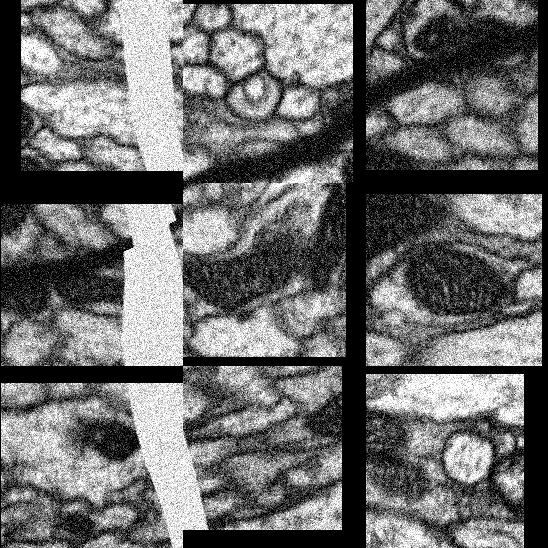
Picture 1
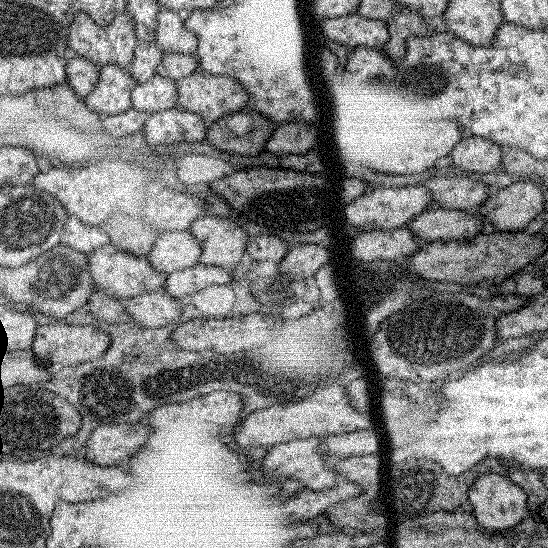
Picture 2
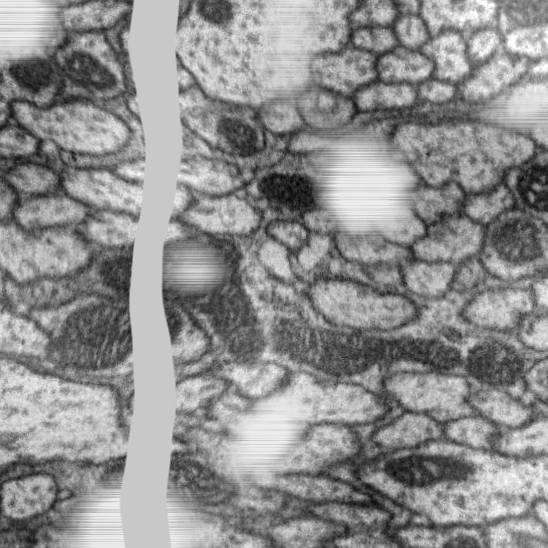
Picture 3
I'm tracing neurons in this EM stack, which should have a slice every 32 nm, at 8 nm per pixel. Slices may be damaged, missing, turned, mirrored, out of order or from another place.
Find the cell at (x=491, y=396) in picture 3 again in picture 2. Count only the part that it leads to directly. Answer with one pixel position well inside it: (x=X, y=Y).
(x=113, y=444)

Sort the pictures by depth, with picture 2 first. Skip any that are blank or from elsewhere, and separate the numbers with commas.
2, 1, 3

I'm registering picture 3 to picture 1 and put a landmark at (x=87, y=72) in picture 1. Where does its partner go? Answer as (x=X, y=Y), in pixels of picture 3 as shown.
(x=479, y=117)

